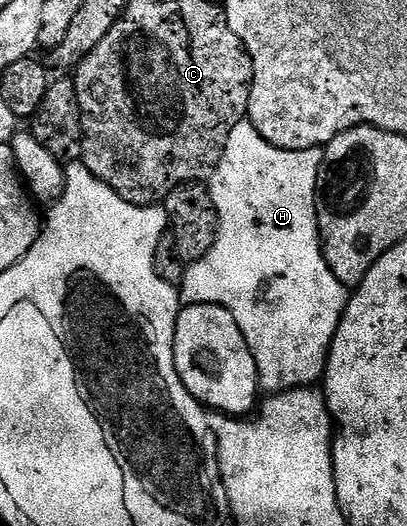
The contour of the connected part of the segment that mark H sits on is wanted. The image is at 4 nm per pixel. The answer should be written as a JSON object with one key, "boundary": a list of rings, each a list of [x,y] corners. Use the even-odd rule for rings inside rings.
{"boundary":[[[244,119],[241,123],[237,123],[237,127],[233,127],[225,151],[221,155],[219,166],[209,178],[209,188],[219,216],[217,239],[213,243],[209,255],[205,255],[200,261],[190,262],[184,268],[187,270],[183,273],[183,282],[178,282],[177,285],[179,300],[183,305],[220,305],[225,307],[225,311],[229,311],[229,315],[233,315],[233,319],[237,319],[237,327],[241,327],[241,335],[245,335],[245,343],[249,343],[249,351],[253,351],[253,359],[257,363],[260,390],[267,395],[286,393],[289,389],[311,387],[322,382],[327,371],[327,353],[331,350],[335,332],[343,318],[343,312],[347,310],[348,286],[342,285],[337,279],[337,275],[333,275],[333,271],[327,266],[327,261],[323,258],[323,243],[319,239],[319,224],[315,210],[315,188],[317,187],[319,164],[322,162],[322,148],[289,151],[281,147],[273,147],[273,143],[266,141],[251,126],[250,120]]]}

